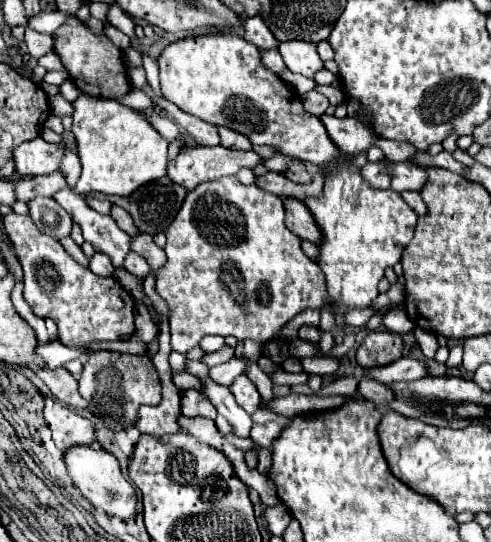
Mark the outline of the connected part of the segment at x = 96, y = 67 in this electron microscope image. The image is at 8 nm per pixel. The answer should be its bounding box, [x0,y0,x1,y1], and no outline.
[53,16,131,98]

